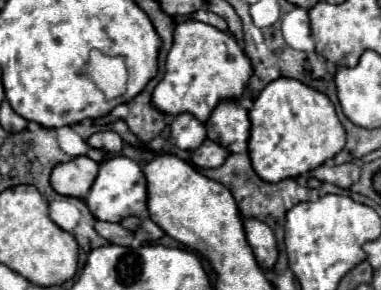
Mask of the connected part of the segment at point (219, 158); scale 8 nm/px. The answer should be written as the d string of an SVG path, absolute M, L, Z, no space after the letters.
M206 139L198 149L192 151L192 163L196 167L202 167L202 169L214 169L214 167L220 167L224 163L228 153L230 153L228 147Z

